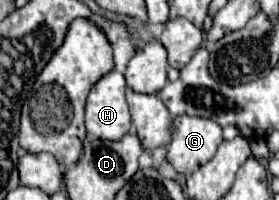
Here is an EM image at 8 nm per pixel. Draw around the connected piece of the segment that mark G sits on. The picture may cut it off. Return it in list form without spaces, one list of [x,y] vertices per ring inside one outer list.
[[[178,116],[172,124],[172,140],[166,146],[166,160],[184,176],[206,164],[222,142],[222,128],[208,118]]]

